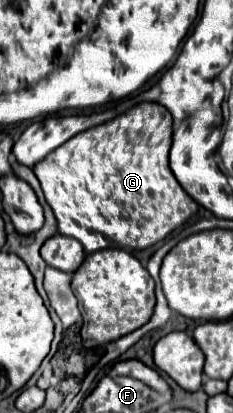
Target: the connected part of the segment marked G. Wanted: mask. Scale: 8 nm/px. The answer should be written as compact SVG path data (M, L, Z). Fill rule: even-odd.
M142 102L110 122L72 136L60 148L50 152L50 156L34 166L34 174L40 180L46 202L54 210L58 232L76 238L84 246L86 254L104 248L142 250L164 240L198 210L198 204L182 190L168 166L170 144L172 114L162 104Z

